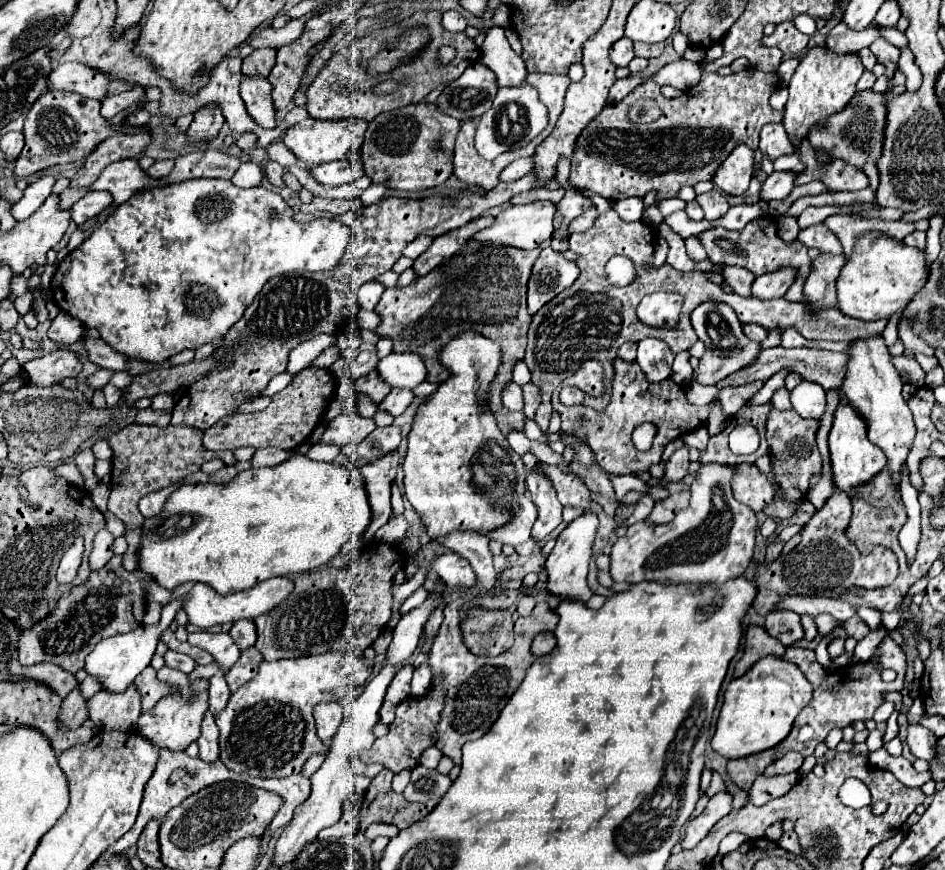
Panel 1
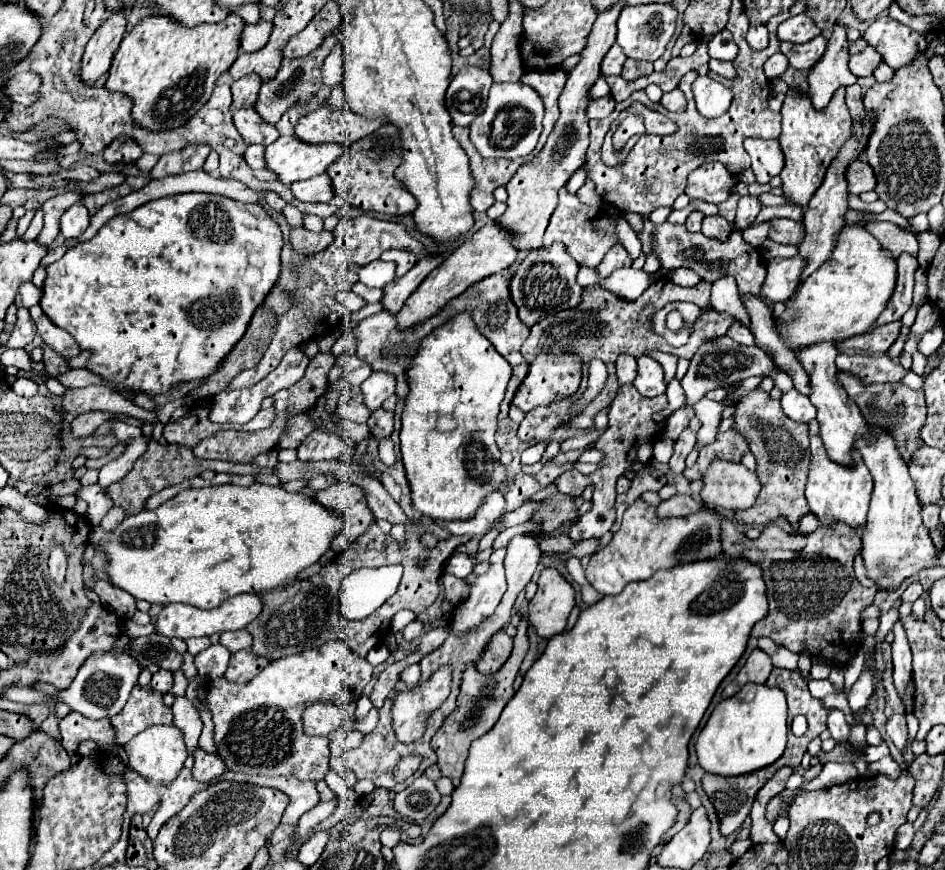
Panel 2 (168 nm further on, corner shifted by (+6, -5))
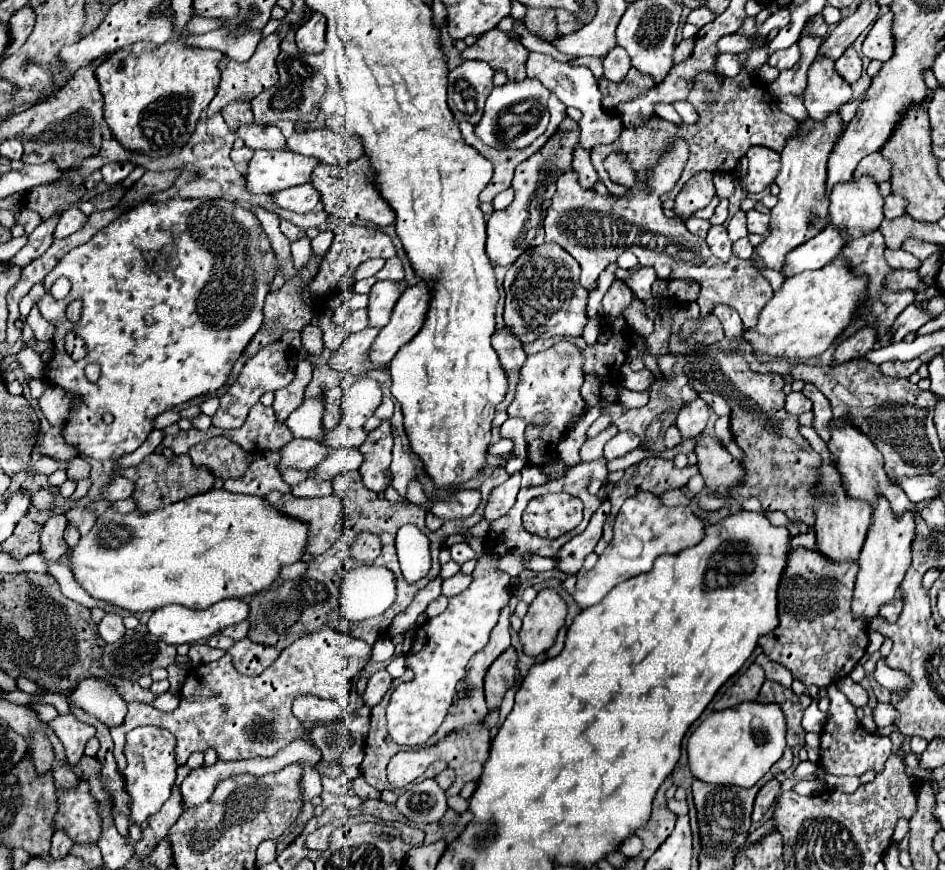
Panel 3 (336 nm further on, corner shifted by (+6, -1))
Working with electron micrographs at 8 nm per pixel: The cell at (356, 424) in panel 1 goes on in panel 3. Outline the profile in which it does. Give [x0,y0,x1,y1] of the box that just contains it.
[278,438,328,470]

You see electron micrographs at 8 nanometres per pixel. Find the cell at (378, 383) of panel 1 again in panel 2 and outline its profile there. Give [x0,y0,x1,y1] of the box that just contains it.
[336,386,370,422]

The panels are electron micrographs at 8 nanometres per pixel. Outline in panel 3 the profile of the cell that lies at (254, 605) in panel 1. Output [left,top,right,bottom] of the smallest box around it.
[148,598,250,644]

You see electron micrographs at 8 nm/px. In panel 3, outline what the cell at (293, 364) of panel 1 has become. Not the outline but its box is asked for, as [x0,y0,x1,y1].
[212,340,296,428]

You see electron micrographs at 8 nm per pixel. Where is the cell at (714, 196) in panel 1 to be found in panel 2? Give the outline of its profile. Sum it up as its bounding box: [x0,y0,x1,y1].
[702,214,732,242]

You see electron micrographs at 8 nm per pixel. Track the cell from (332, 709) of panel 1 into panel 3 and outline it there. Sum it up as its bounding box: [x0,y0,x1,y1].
[292,696,342,724]

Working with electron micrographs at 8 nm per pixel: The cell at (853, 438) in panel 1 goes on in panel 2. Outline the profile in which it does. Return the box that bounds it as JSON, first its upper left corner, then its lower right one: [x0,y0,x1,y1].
[806,438,872,528]

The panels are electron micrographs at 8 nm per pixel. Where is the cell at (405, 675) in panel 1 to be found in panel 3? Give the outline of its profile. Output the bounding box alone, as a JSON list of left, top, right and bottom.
[364,670,392,708]

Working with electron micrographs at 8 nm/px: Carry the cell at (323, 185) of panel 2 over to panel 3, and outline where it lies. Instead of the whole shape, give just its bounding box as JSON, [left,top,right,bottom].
[274,182,320,212]

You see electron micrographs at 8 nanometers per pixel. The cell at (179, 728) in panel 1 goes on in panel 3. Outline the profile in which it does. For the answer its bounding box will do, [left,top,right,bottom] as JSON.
[122,726,176,824]

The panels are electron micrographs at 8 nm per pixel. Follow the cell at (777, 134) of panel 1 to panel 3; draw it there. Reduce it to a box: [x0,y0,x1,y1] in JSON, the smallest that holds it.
[742,146,780,192]

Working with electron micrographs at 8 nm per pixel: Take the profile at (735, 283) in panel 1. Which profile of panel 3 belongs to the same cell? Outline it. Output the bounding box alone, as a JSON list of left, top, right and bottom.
[802,382,832,442]

